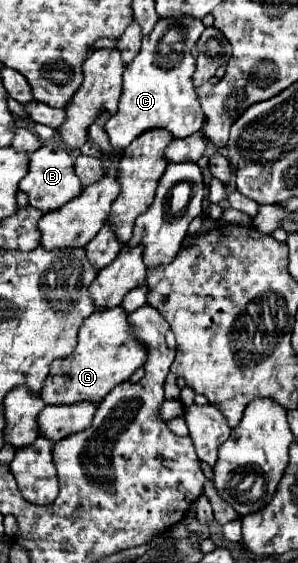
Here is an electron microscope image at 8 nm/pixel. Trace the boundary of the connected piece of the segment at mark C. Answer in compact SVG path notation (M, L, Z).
M182 18L182 22L160 20L154 30L142 38L142 50L124 70L124 86L118 112L104 124L112 148L124 150L134 138L154 128L168 130L172 138L186 138L202 128L204 114L198 106L192 84L196 60L190 54L202 32L204 24L194 22L194 18Z

